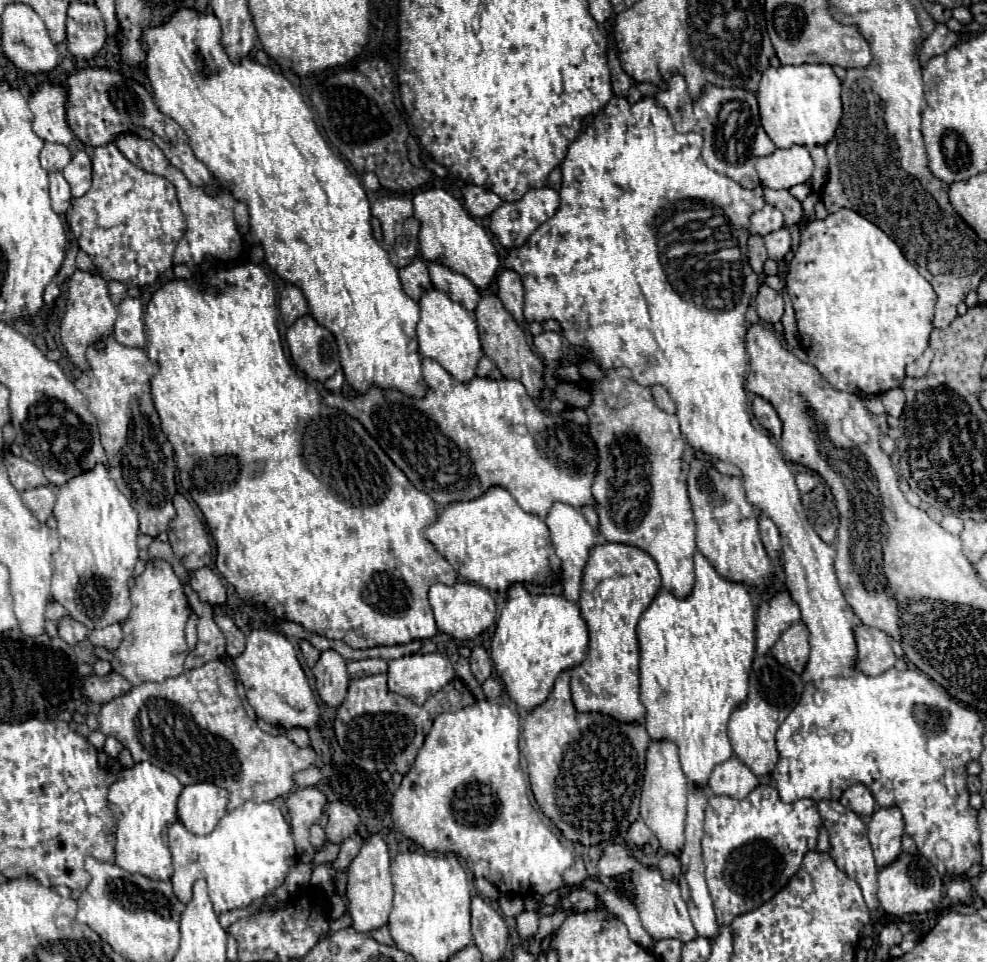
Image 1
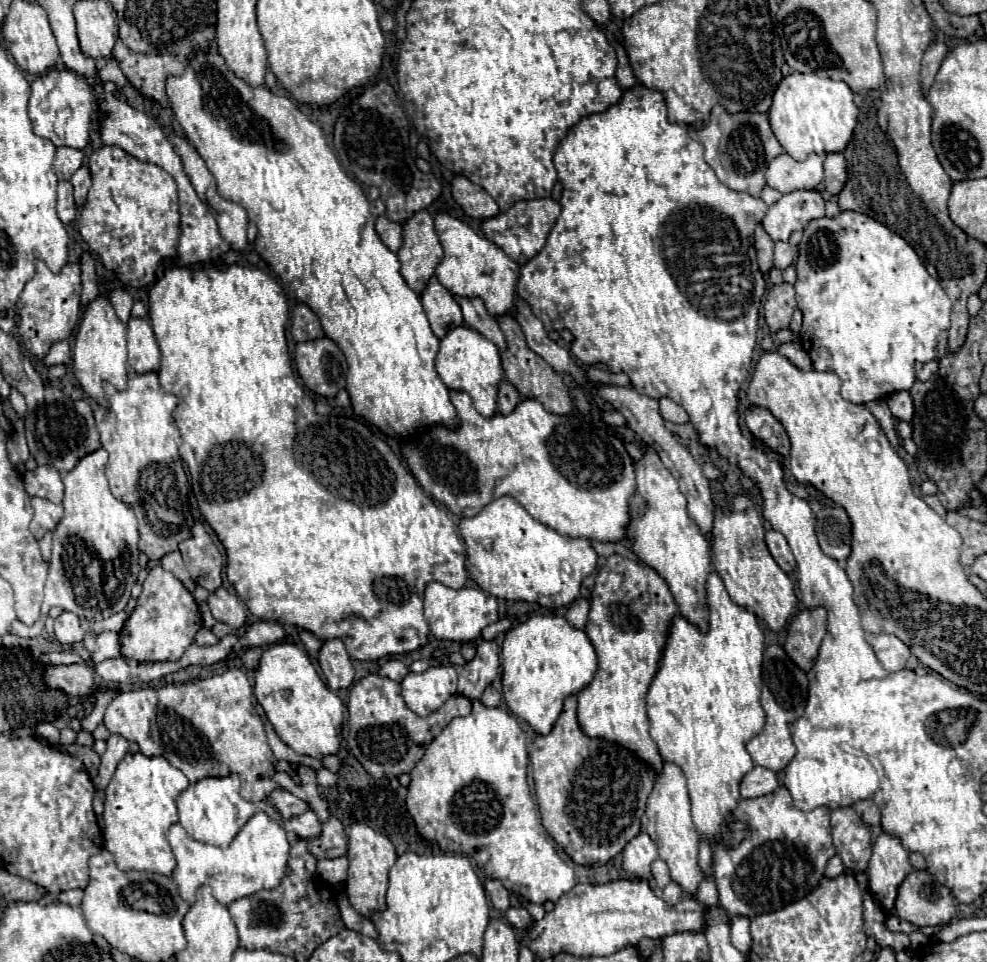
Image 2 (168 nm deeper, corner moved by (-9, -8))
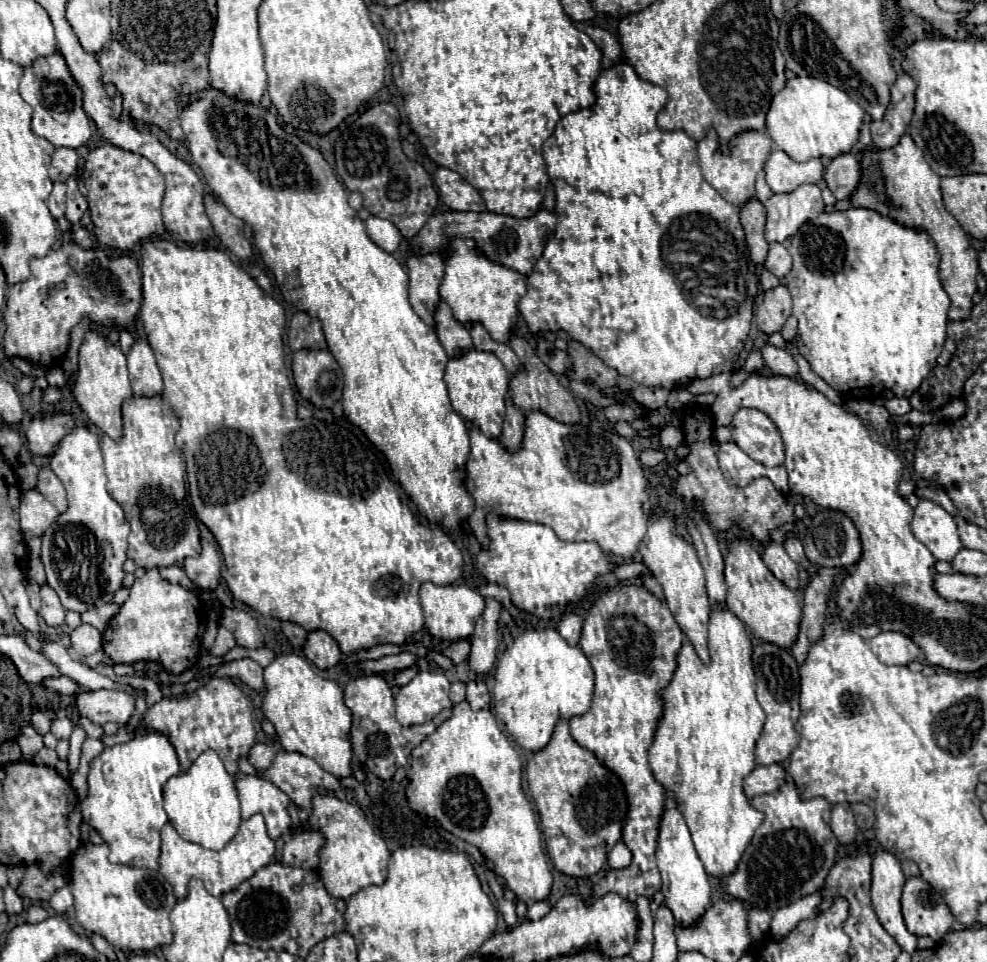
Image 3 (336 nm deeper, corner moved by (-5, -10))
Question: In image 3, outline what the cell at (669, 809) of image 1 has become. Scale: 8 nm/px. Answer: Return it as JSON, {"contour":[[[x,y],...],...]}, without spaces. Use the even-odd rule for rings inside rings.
{"contour":[[[667,794],[665,812],[659,826],[659,844],[657,844],[657,866],[663,878],[663,896],[665,904],[671,906],[671,912],[675,914],[675,920],[679,926],[691,926],[707,906],[711,906],[711,886],[709,876],[695,852],[695,846],[691,842],[689,828],[677,810],[673,794]]]}

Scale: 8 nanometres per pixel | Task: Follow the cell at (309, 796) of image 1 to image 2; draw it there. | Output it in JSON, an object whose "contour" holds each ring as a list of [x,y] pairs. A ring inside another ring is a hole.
{"contour":[[[275,790],[267,800],[279,810],[279,814],[281,814],[283,818],[301,816],[303,812],[307,812],[307,810],[311,808],[305,800],[293,796],[293,794],[287,792],[287,790]]]}

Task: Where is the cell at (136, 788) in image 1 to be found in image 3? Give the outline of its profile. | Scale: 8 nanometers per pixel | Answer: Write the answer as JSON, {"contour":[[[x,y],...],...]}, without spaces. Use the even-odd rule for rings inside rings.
{"contour":[[[145,728],[137,730],[137,734],[123,744],[105,746],[99,756],[95,756],[89,764],[89,792],[87,798],[81,800],[79,810],[83,814],[83,822],[87,822],[91,828],[95,828],[101,838],[109,844],[111,854],[109,860],[115,864],[129,864],[135,868],[151,868],[155,870],[159,864],[159,830],[167,822],[167,814],[163,810],[163,784],[181,772],[175,748],[171,746],[167,734],[163,732],[149,732]]]}

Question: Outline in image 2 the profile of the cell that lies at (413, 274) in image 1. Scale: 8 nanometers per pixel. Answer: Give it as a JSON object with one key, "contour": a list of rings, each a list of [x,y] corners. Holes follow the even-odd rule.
{"contour":[[[435,276],[427,282],[427,288],[421,294],[421,304],[423,304],[425,314],[429,318],[431,330],[437,338],[445,336],[447,330],[463,324],[459,304],[453,302],[451,292],[447,292]]]}

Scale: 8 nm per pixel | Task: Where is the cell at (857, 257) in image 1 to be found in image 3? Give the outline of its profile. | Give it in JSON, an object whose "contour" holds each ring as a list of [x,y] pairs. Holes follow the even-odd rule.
{"contour":[[[847,208],[847,210],[823,212],[811,222],[805,222],[799,228],[799,232],[791,238],[789,252],[793,256],[793,268],[787,274],[787,288],[793,298],[793,314],[799,320],[799,332],[795,340],[799,354],[811,364],[811,370],[845,398],[873,400],[879,394],[883,394],[883,390],[891,390],[895,396],[909,398],[919,388],[923,378],[927,378],[931,370],[937,366],[937,356],[941,354],[947,338],[945,328],[947,328],[947,310],[951,306],[951,300],[947,298],[947,292],[943,290],[939,280],[939,252],[935,250],[931,236],[925,230],[911,230],[909,226],[899,226],[899,222],[891,222],[891,218],[875,214],[875,210]]]}

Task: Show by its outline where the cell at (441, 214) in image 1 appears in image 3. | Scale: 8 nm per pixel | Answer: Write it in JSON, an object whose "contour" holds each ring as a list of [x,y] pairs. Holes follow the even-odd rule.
{"contour":[[[451,240],[449,252],[451,254],[445,262],[445,278],[439,290],[441,300],[449,304],[453,316],[457,322],[463,322],[463,326],[471,328],[479,322],[493,340],[507,344],[507,338],[511,338],[511,330],[517,322],[517,302],[527,292],[525,278],[507,266],[489,262],[475,250],[475,242],[471,240]]]}

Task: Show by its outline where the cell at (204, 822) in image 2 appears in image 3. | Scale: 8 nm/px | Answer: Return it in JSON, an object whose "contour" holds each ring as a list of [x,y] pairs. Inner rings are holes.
{"contour":[[[205,750],[189,770],[171,776],[163,786],[163,808],[181,838],[209,850],[221,850],[239,830],[241,812],[235,782],[213,750]]]}

